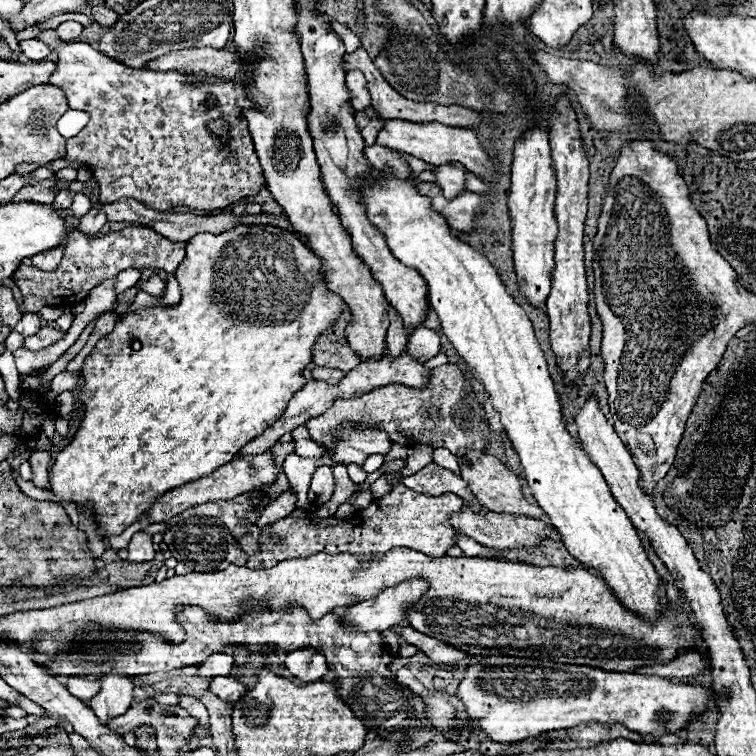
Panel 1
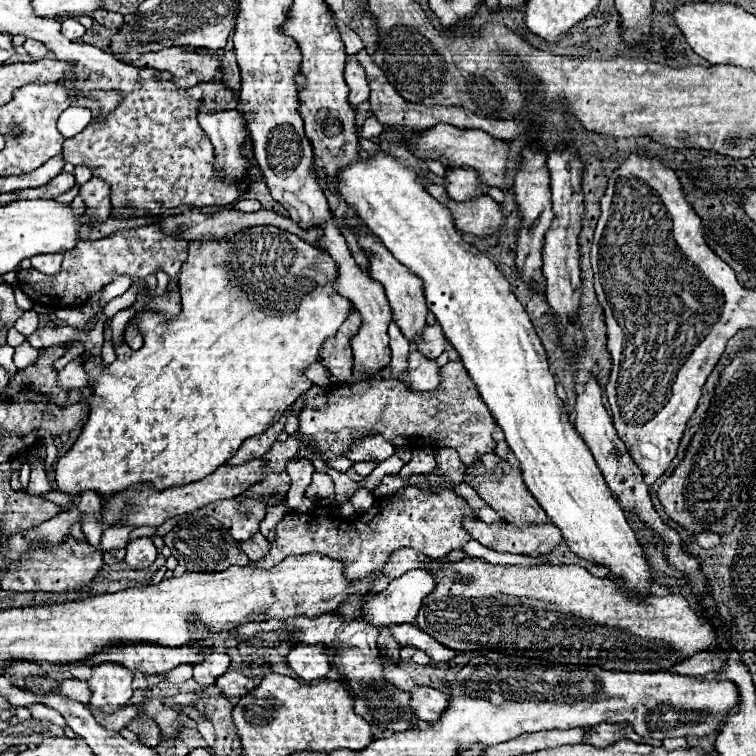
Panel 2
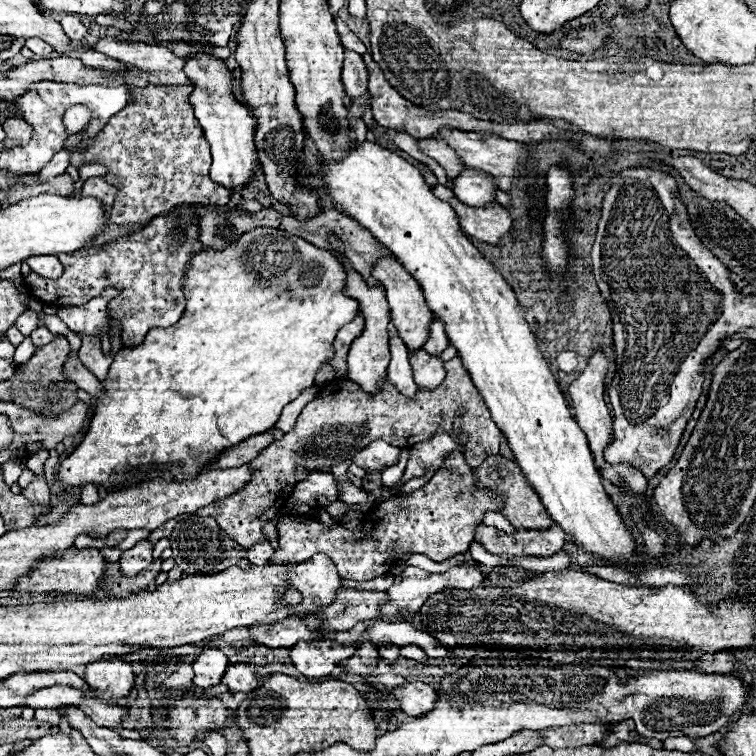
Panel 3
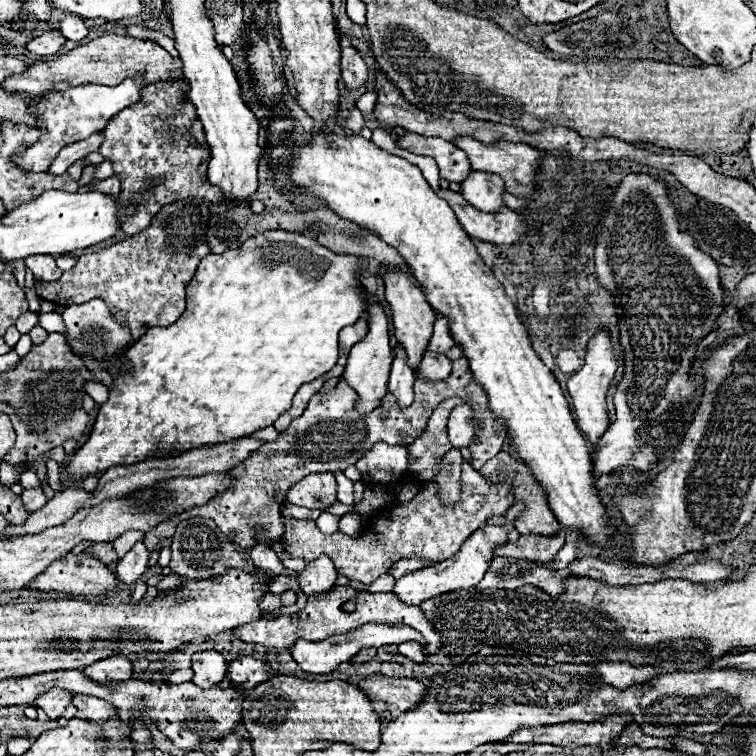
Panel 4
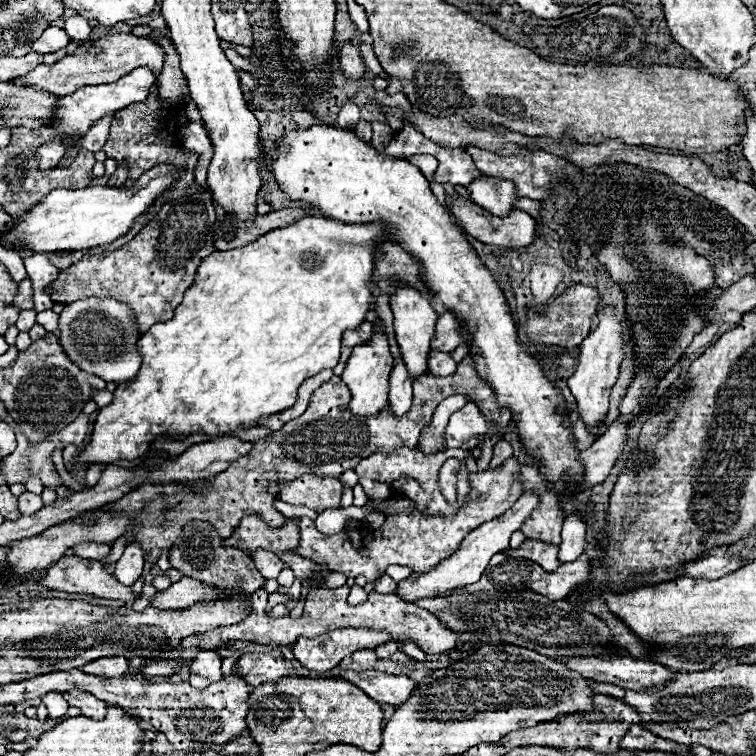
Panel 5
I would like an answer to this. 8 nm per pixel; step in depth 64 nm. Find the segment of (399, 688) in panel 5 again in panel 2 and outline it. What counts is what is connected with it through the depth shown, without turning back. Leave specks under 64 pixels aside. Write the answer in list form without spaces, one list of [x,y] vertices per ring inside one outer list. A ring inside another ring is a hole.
[[[420,686],[420,688],[412,690],[410,696],[412,696],[410,708],[424,722],[440,720],[442,712],[448,708],[448,702],[450,702],[450,698],[444,692],[428,688],[428,686]]]

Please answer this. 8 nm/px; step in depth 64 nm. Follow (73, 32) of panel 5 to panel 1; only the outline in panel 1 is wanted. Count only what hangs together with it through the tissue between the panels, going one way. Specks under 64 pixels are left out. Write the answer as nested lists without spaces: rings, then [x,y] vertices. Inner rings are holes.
[[[68,20],[68,22],[62,22],[58,28],[56,28],[56,34],[60,40],[74,40],[76,36],[80,36],[82,32],[82,24],[74,22],[74,20]]]

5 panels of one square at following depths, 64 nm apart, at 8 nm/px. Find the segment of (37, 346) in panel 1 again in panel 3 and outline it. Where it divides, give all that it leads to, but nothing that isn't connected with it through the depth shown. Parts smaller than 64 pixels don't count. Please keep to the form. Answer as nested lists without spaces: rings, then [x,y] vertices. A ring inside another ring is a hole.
[[[36,328],[36,330],[30,334],[30,340],[34,342],[34,346],[42,346],[42,344],[48,344],[54,336],[58,336],[58,334],[50,332],[48,328]]]

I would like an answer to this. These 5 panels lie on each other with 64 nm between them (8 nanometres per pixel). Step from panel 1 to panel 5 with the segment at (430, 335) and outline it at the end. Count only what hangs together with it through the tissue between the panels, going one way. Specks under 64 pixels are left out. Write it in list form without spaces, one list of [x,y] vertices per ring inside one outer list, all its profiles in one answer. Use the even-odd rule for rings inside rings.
[[[446,312],[438,318],[436,322],[436,338],[432,340],[432,350],[438,352],[452,352],[456,346],[460,346],[466,338],[464,334],[458,330],[458,320],[454,318],[454,314]]]

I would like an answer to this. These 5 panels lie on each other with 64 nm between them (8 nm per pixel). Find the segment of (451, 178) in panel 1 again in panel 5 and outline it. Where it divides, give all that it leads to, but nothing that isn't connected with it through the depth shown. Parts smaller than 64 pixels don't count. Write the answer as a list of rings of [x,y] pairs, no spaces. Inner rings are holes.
[[[478,176],[478,180],[466,186],[466,190],[474,204],[494,216],[506,216],[506,212],[512,210],[512,202],[518,198],[514,184],[492,176]]]

